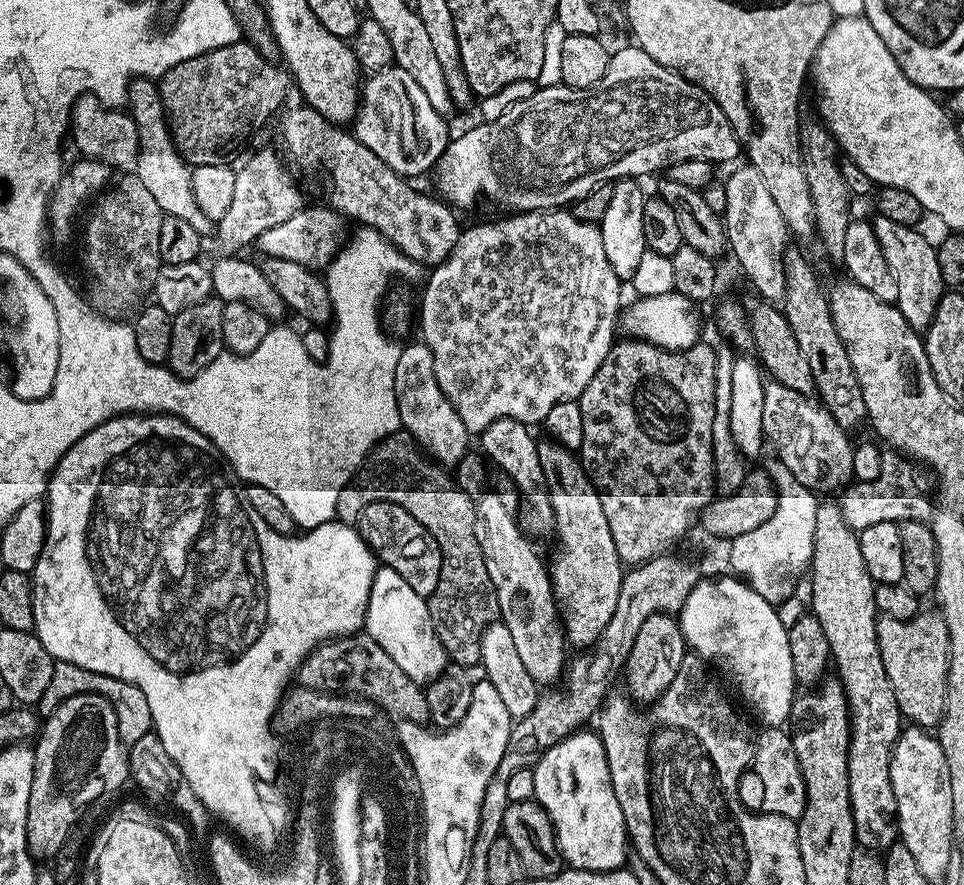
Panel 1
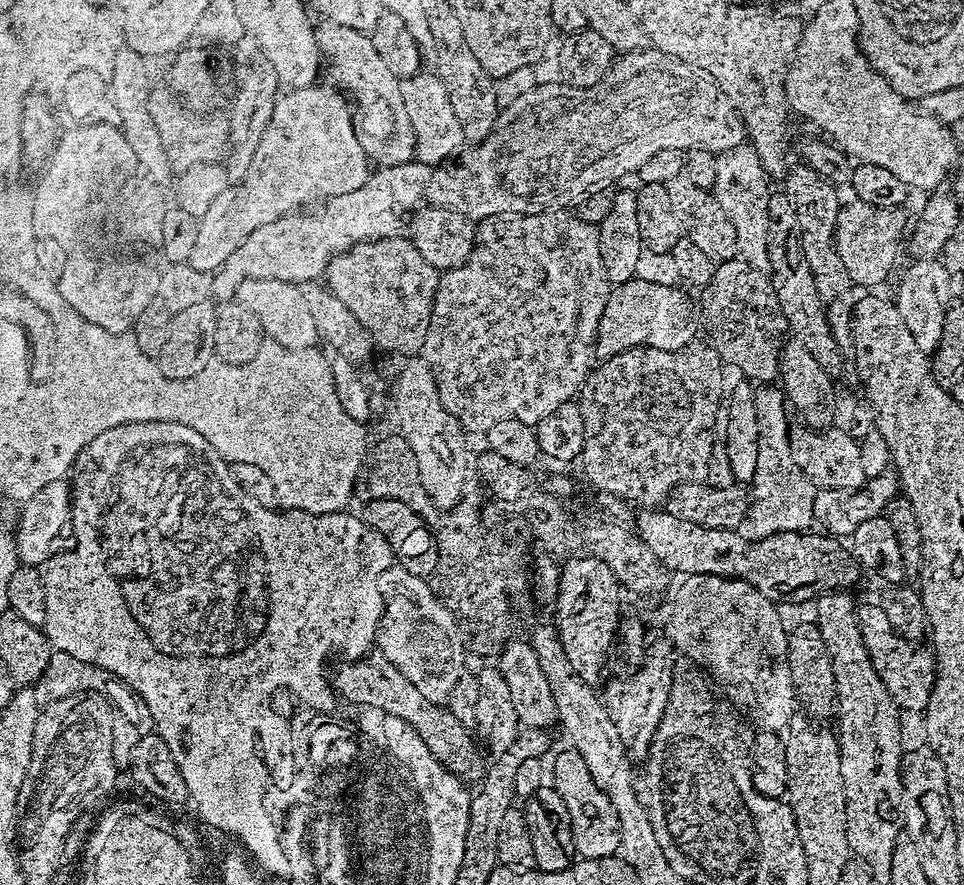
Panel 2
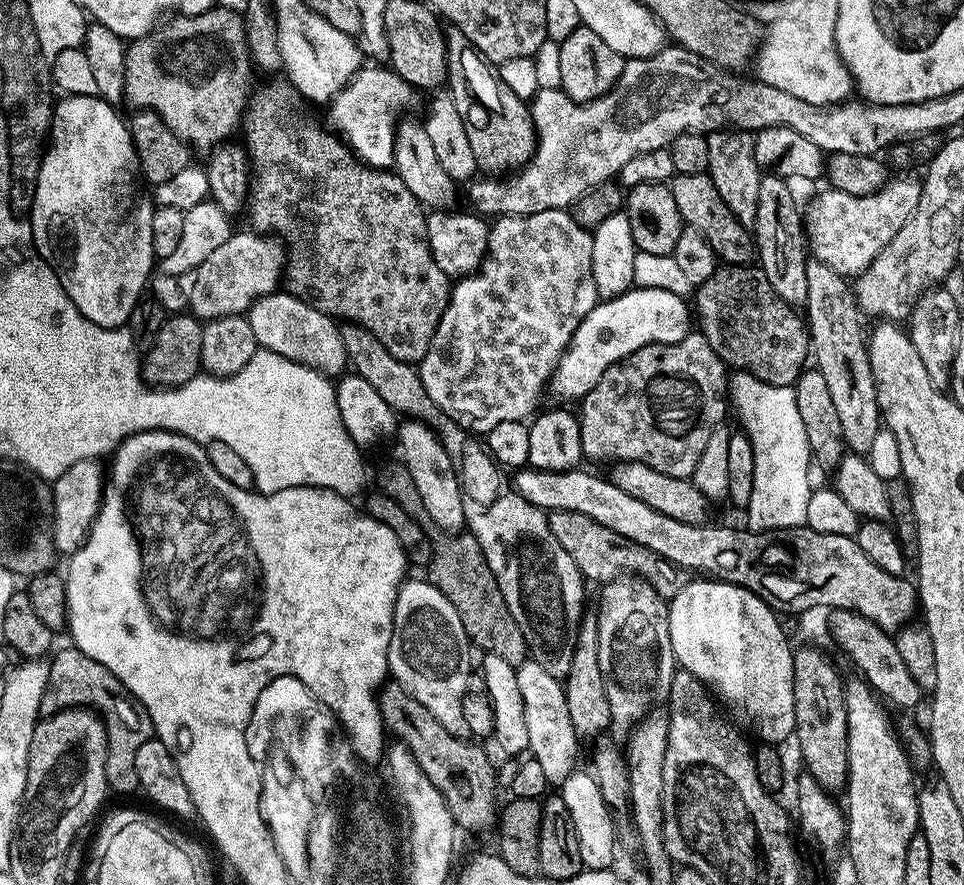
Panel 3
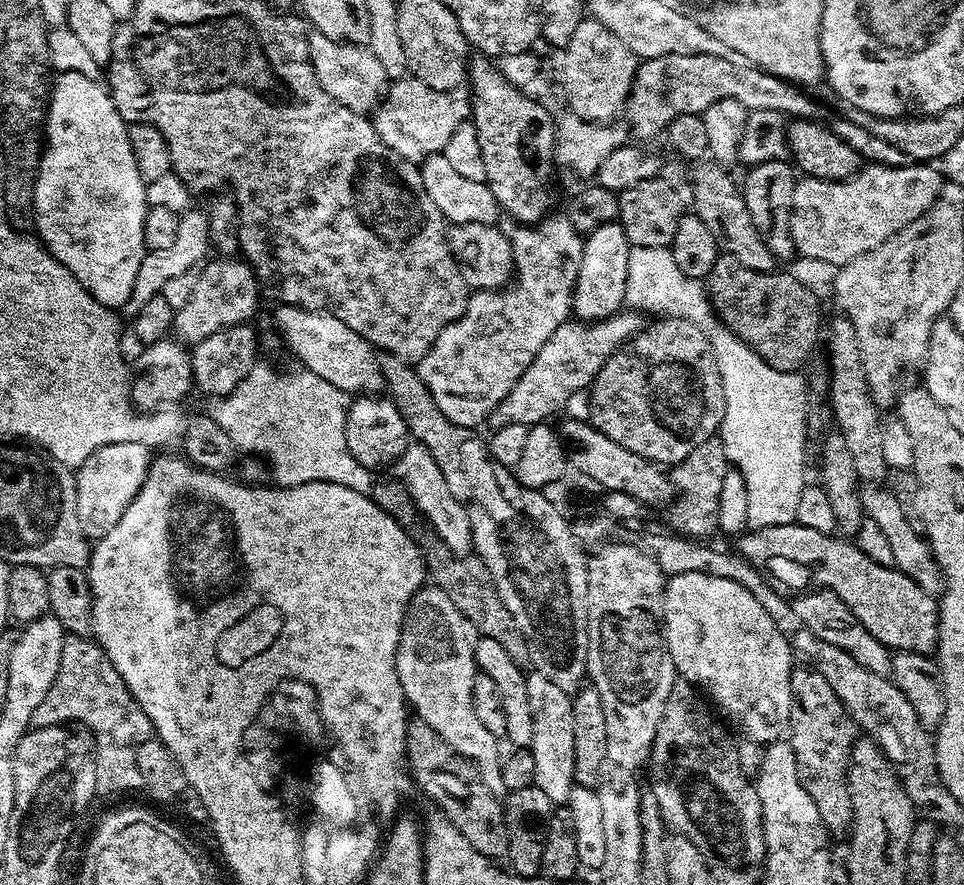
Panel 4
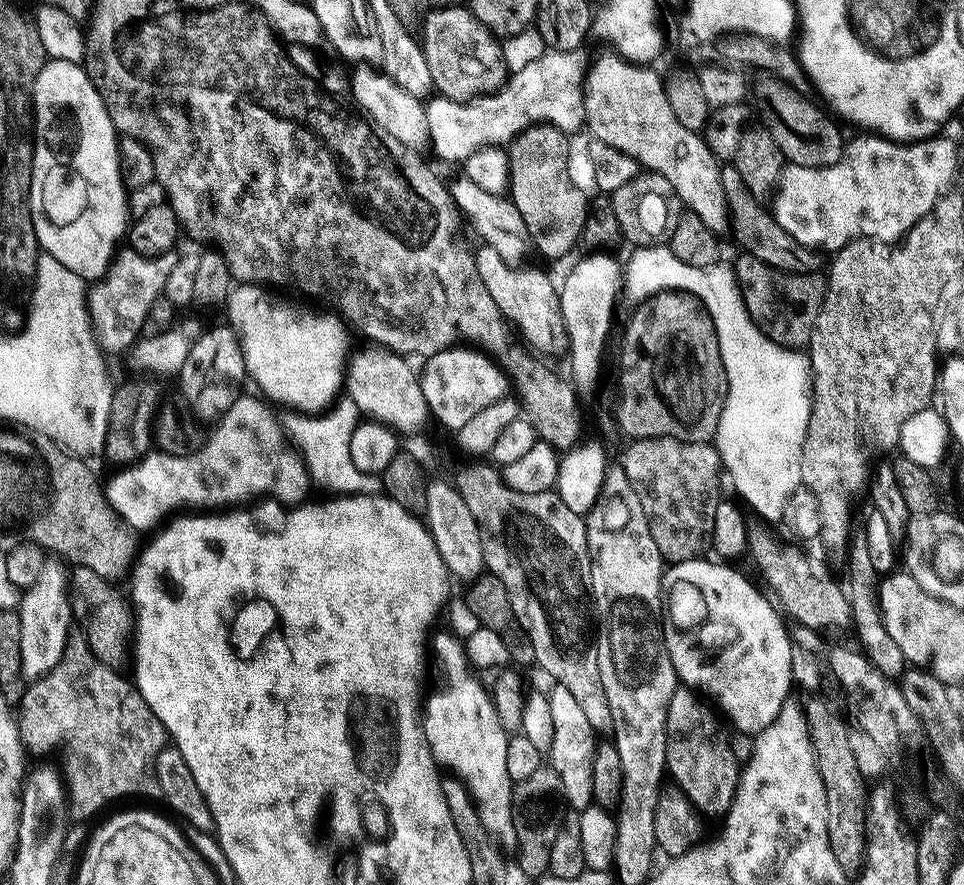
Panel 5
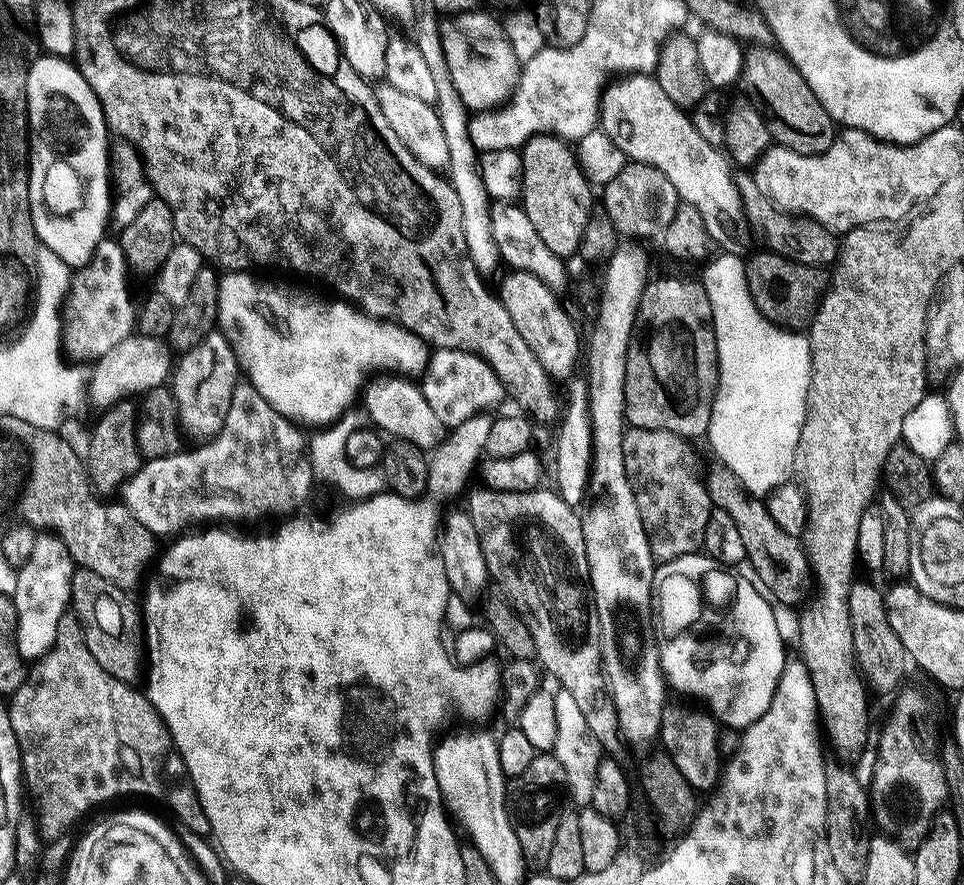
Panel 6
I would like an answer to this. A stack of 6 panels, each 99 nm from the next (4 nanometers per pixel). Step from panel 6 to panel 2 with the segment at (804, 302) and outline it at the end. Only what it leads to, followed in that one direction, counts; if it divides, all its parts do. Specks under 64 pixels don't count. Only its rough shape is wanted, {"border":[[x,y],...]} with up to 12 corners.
{"border":[[741,258],[700,290],[725,367],[773,383],[789,330],[771,277]]}

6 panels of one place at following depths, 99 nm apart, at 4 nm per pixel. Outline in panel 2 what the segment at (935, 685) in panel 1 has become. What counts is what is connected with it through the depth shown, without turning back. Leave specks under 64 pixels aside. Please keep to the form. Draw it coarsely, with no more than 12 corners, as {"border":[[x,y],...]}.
{"border":[[870,606],[872,660],[897,709],[923,713],[935,655]]}

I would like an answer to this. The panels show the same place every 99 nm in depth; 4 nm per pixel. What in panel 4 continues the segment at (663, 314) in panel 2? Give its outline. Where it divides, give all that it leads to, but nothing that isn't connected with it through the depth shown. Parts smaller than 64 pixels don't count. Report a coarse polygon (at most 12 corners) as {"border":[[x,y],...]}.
{"border":[[565,322],[490,420],[543,424],[642,327]]}

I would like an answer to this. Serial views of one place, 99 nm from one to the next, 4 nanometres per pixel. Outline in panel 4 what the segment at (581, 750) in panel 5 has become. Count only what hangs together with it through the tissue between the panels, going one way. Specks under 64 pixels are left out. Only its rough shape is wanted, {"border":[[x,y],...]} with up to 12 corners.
{"border":[[527,673],[535,787],[572,799],[572,696]]}

